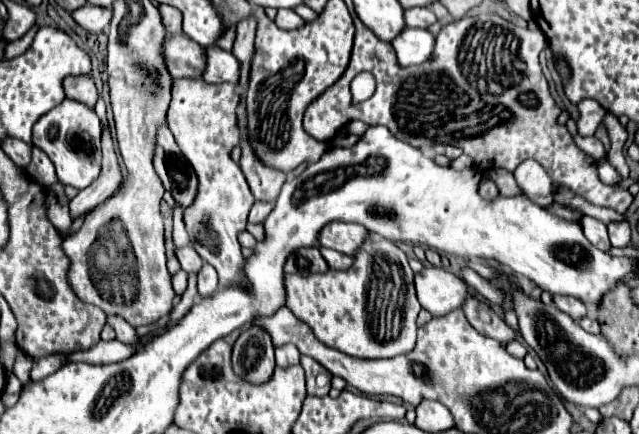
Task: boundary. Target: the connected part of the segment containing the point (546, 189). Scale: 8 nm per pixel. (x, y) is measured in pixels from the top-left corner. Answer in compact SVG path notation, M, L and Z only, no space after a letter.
M524 161L512 175L522 193L526 193L528 199L532 199L534 203L538 203L544 209L548 209L554 203L550 175L536 161Z

